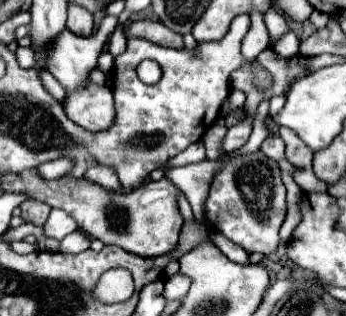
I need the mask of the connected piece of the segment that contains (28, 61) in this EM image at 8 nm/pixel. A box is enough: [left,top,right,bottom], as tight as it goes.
[16,47,34,69]

